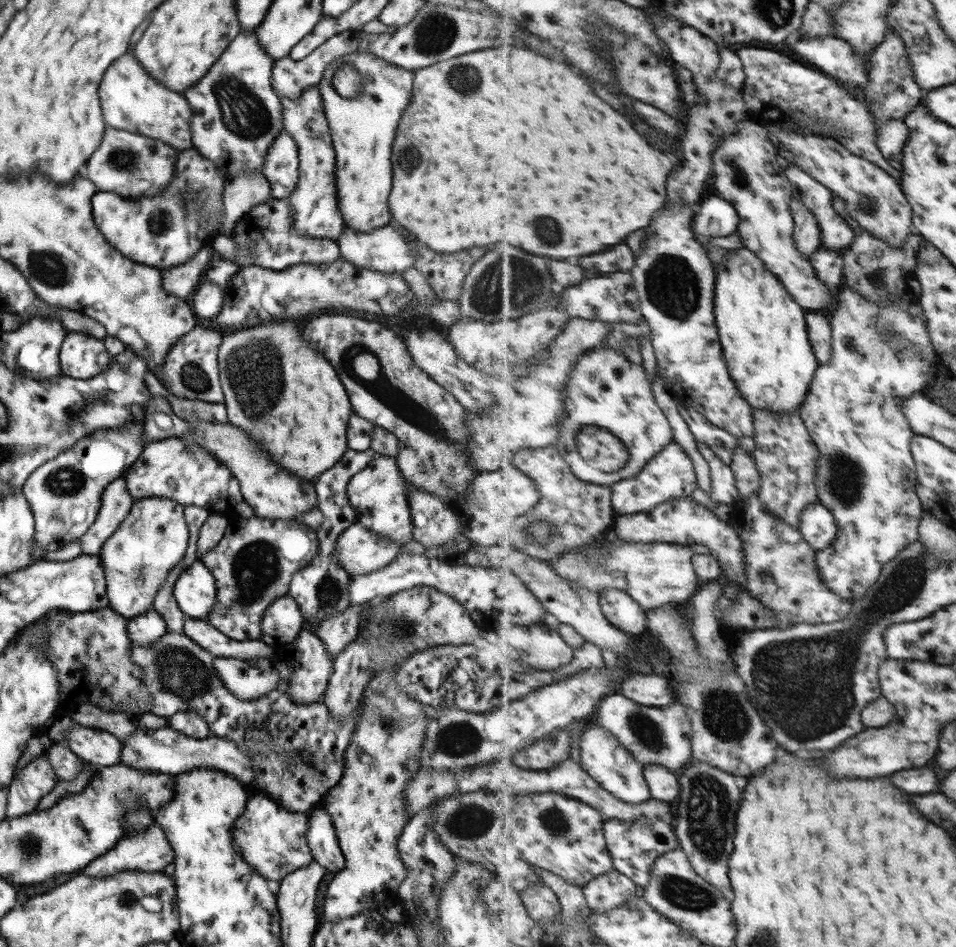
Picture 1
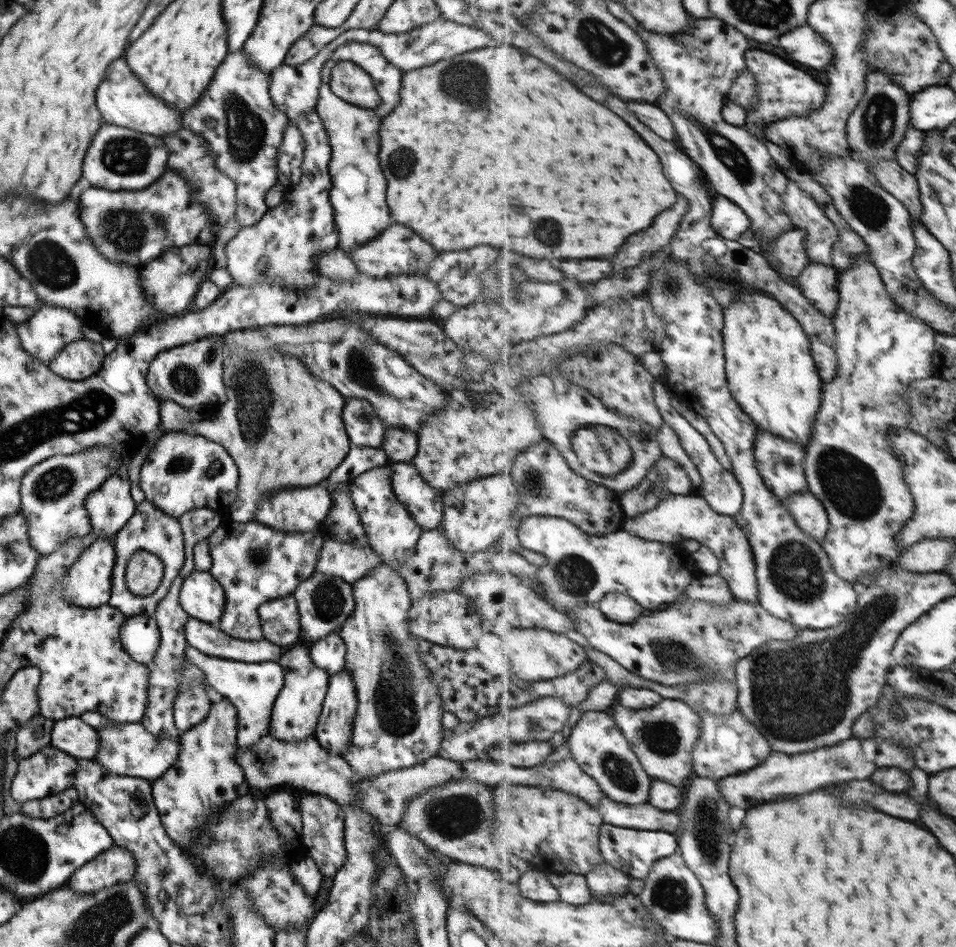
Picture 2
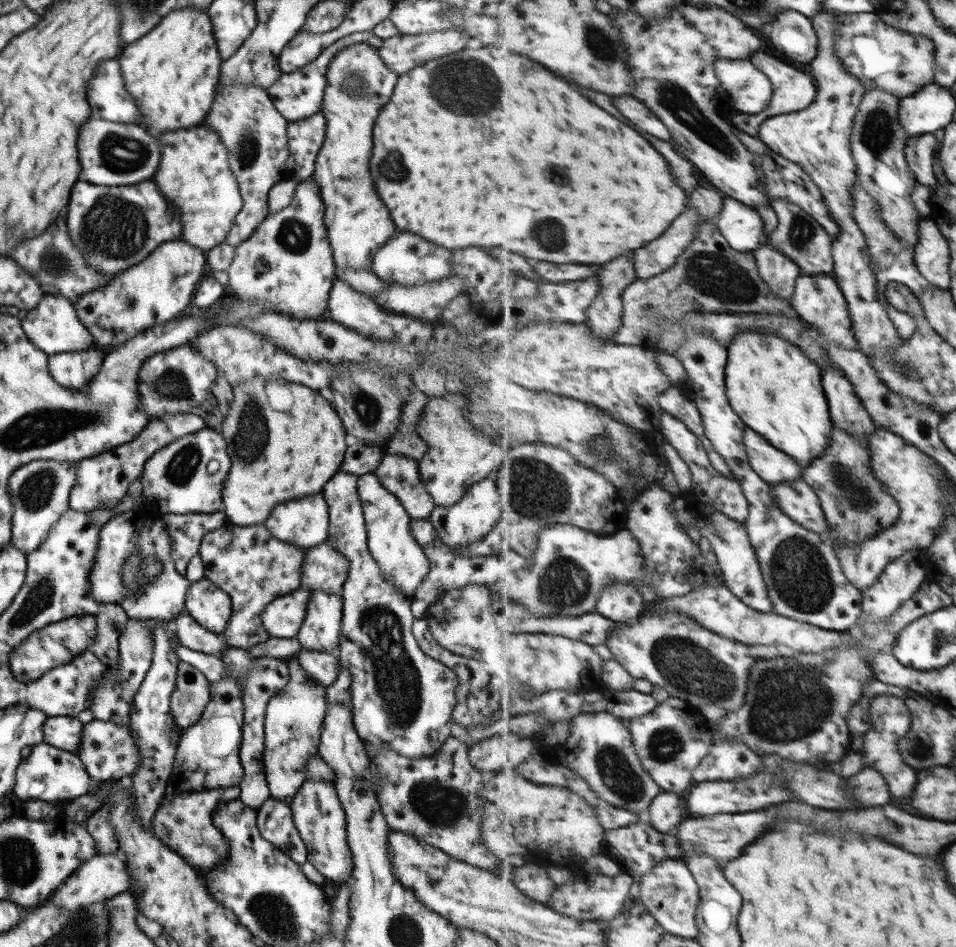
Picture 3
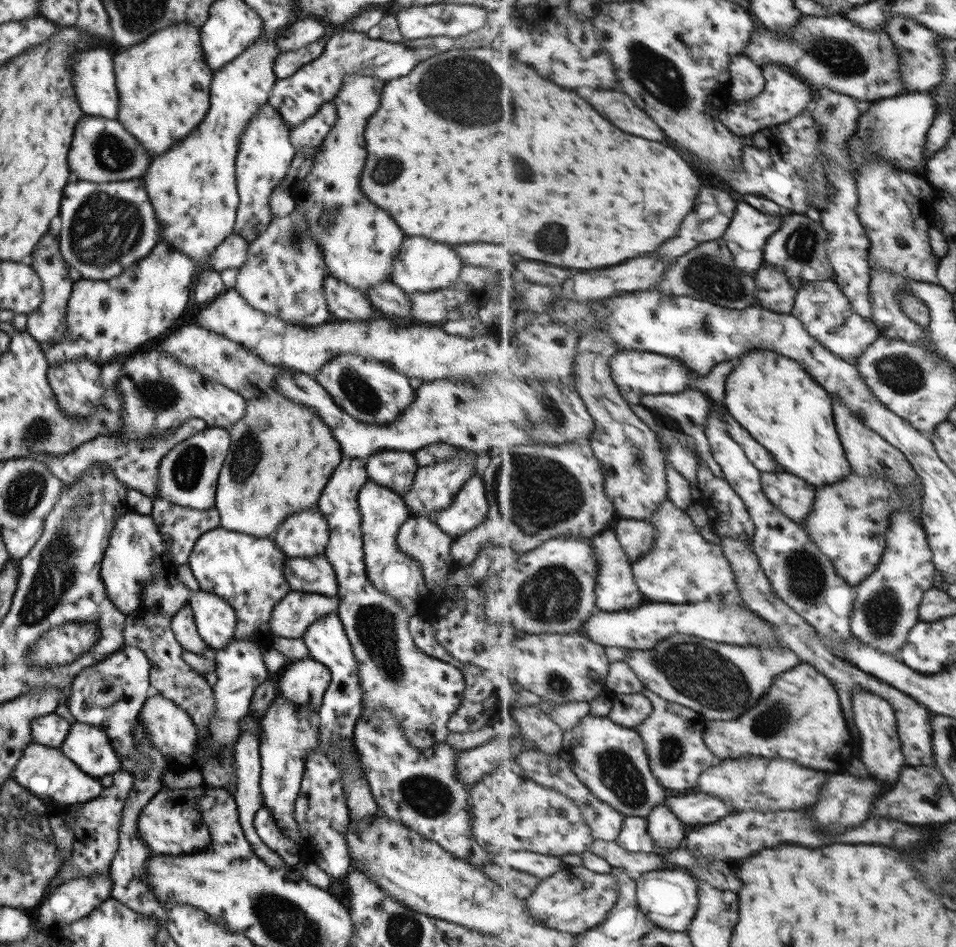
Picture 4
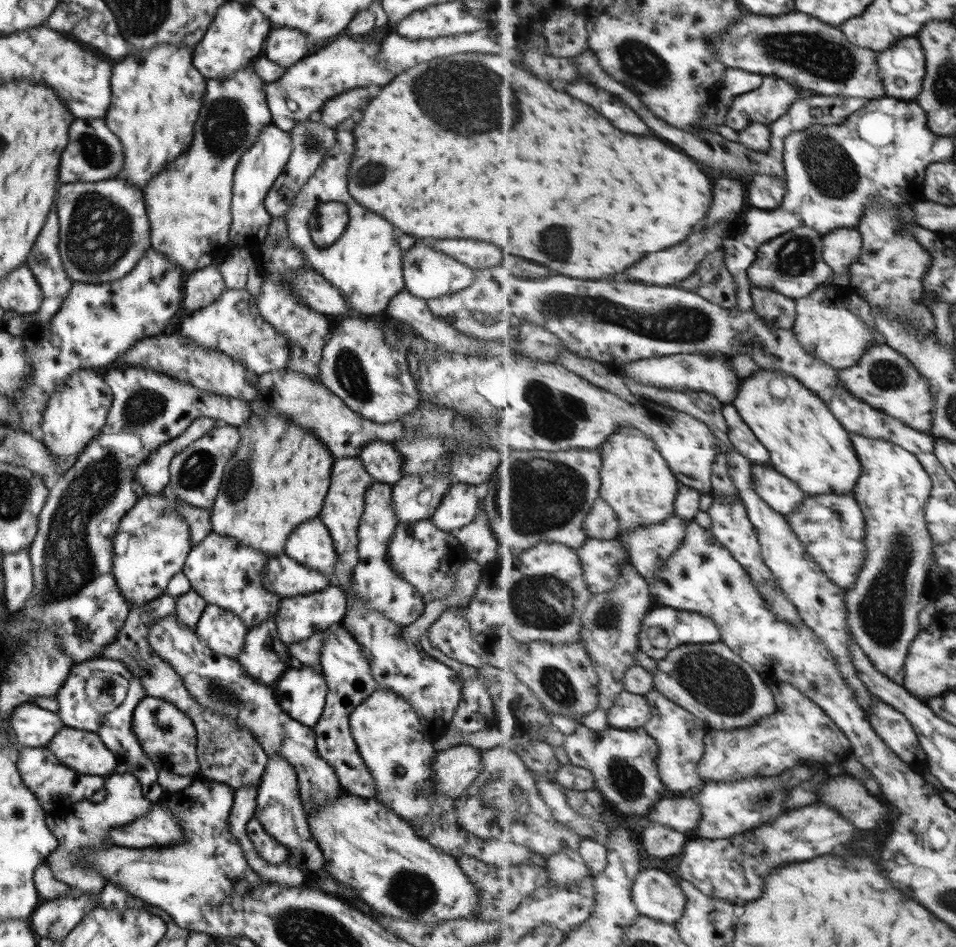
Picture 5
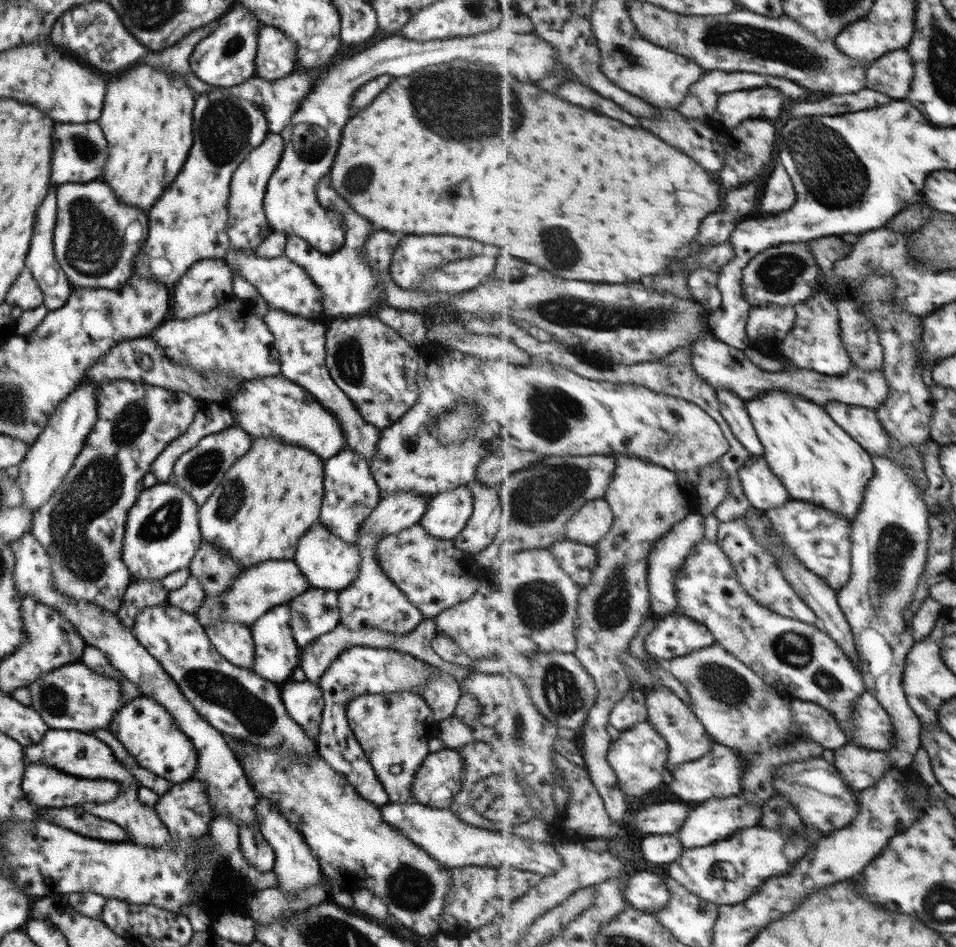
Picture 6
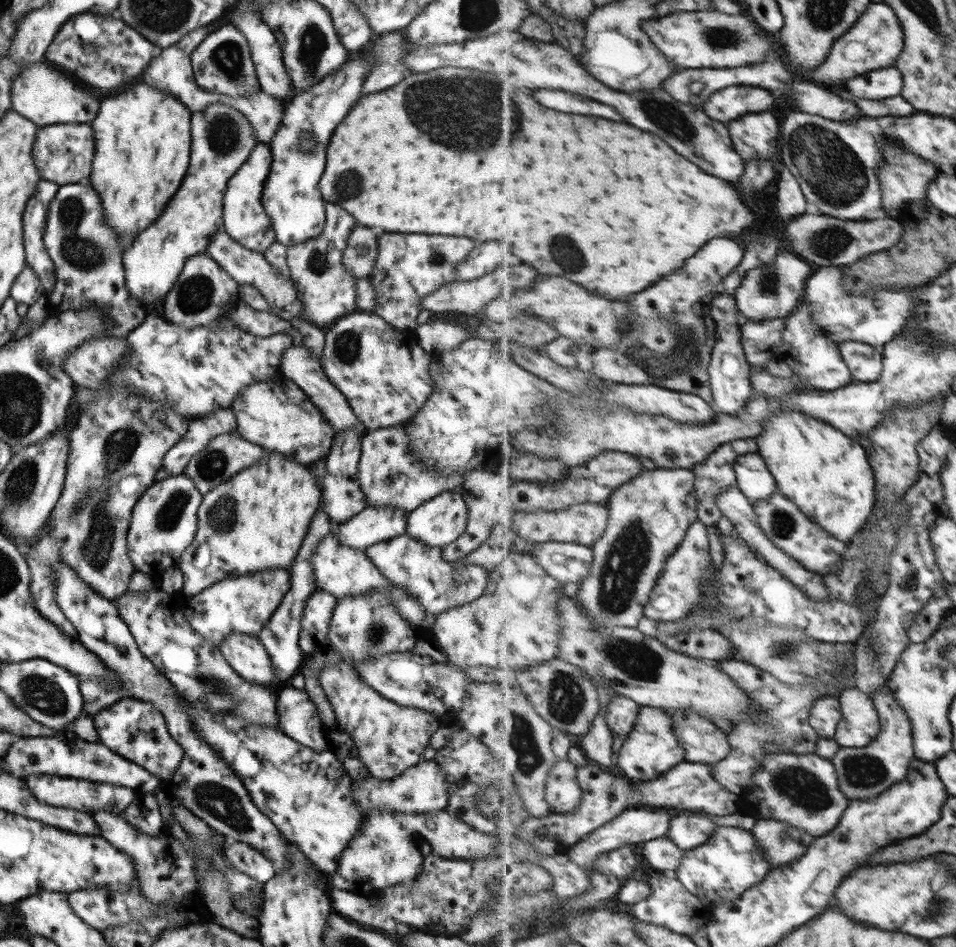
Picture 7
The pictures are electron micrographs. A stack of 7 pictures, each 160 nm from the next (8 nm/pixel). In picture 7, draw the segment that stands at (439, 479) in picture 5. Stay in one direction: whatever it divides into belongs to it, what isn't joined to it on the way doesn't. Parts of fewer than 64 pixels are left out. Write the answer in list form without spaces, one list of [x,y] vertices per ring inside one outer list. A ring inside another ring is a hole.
[[[365,507],[347,521],[334,526],[339,545],[364,551],[369,546],[405,533],[408,512],[400,508]]]

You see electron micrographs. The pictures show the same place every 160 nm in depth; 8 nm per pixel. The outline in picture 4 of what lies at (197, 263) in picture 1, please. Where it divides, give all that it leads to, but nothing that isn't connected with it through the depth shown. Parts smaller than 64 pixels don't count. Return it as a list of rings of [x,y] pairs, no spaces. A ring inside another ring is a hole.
[[[159,241],[149,254],[109,280],[79,278],[72,283],[66,302],[66,336],[53,344],[39,344],[48,366],[76,358],[101,365],[129,354],[149,338],[157,338],[183,314],[189,302],[189,284],[193,282],[193,276],[193,261],[166,242]]]

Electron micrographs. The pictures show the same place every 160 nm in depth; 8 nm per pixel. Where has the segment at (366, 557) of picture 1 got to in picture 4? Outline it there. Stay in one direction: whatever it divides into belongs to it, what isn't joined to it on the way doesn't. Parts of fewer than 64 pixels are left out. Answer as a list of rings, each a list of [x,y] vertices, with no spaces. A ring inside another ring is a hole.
[[[324,555],[294,557],[284,561],[282,577],[290,591],[336,596],[337,581]]]

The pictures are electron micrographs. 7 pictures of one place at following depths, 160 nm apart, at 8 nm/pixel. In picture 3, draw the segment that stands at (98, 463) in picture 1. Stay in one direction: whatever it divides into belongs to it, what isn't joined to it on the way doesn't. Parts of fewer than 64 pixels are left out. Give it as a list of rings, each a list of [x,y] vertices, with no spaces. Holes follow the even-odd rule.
[[[39,460],[26,462],[24,465],[18,466],[17,470],[13,470],[13,474],[7,480],[7,495],[12,501],[12,515],[10,518],[10,541],[15,549],[19,549],[21,553],[33,552],[37,550],[37,546],[46,539],[49,527],[57,520],[57,517],[64,511],[69,509],[68,495],[71,486],[75,482],[75,467],[73,462],[69,461],[51,461]]]

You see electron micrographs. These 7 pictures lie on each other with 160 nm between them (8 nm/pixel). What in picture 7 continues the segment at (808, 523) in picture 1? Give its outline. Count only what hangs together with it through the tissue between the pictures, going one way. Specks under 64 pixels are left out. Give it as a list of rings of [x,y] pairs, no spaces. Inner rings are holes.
[[[748,453],[739,456],[734,464],[738,488],[750,500],[765,500],[773,493],[779,492],[777,480],[773,477],[768,465],[759,453]]]

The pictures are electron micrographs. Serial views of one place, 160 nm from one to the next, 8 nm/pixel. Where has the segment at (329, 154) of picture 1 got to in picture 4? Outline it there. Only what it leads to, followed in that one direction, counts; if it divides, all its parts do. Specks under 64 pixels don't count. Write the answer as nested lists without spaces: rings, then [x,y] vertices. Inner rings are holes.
[[[292,210],[285,216],[272,217],[265,230],[248,242],[246,261],[236,269],[235,289],[253,309],[280,318],[287,324],[317,326],[332,320],[322,295],[323,279],[327,276],[322,252],[308,233],[307,221],[300,210]]]

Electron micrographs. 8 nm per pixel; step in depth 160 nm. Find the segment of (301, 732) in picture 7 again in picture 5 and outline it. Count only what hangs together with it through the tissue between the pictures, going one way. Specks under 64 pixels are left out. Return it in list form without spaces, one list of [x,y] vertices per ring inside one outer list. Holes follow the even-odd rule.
[[[319,666],[288,668],[272,684],[283,712],[303,726],[312,727],[324,710],[327,686]]]

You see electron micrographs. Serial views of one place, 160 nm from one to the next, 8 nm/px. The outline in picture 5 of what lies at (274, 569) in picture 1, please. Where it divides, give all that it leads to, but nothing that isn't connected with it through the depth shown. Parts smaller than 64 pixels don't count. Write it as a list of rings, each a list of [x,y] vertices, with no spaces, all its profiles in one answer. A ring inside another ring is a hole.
[[[211,532],[190,548],[182,566],[182,573],[187,577],[190,588],[206,604],[213,604],[236,614],[249,630],[265,618],[273,617],[278,609],[278,596],[271,594],[260,583],[262,568],[269,558],[271,557],[239,545],[234,538]]]

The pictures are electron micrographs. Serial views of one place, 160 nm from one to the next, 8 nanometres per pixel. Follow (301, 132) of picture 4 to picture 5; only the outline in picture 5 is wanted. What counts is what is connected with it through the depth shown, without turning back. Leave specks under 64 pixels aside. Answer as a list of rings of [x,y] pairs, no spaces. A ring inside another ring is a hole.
[[[353,88],[328,99],[321,108],[322,125],[334,129],[341,120],[349,118],[361,106],[361,102],[367,102],[367,98],[369,92],[365,88]]]

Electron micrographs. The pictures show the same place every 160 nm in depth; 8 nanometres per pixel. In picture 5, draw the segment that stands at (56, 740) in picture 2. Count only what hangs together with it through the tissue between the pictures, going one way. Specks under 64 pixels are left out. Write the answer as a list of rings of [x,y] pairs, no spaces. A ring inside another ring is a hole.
[[[31,703],[16,706],[8,718],[8,727],[20,748],[44,747],[63,726],[56,712]]]

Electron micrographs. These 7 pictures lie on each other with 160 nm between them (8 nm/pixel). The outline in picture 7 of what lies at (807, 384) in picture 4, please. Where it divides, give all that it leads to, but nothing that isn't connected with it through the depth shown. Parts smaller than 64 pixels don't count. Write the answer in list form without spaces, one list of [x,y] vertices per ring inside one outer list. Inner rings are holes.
[[[781,411],[773,415],[763,423],[763,434],[755,440],[760,448],[760,456],[765,459],[768,469],[777,480],[779,492],[796,502],[821,528],[828,530],[835,538],[851,544],[854,536],[869,521],[877,505],[877,477],[869,462],[868,450],[839,429],[801,411]]]

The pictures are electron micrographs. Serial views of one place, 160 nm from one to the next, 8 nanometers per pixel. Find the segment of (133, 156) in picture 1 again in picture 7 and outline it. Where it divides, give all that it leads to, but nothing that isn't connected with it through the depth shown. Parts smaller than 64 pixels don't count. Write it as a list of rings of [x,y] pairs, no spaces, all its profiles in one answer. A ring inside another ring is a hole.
[[[69,123],[42,126],[37,129],[33,142],[33,164],[41,179],[59,185],[87,184],[93,158],[93,131],[89,124]]]

